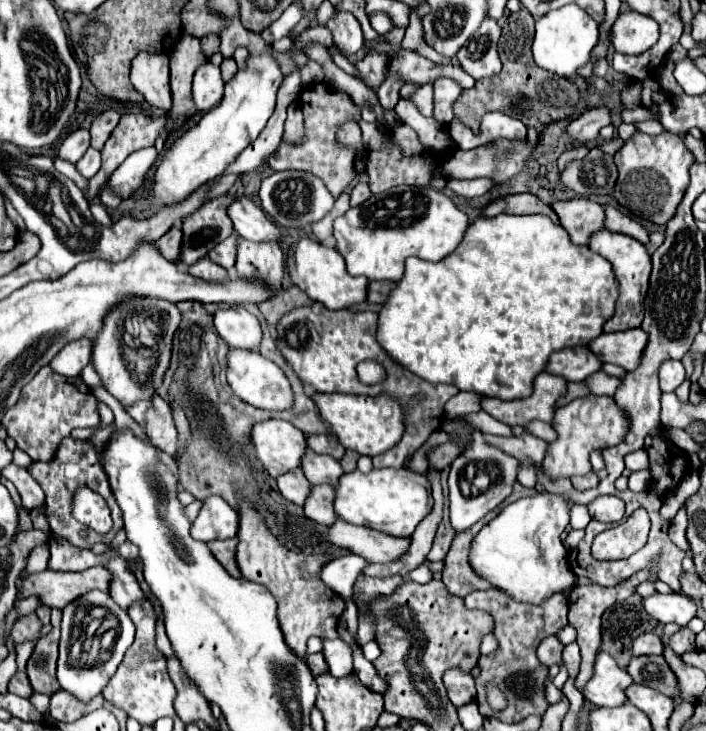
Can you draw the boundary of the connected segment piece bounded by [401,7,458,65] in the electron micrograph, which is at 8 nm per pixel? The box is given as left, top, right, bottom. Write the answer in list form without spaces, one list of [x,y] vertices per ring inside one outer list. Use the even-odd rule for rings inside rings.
[[[416,7],[411,9],[410,23],[405,31],[405,36],[401,42],[403,49],[410,49],[416,51],[421,56],[429,59],[434,63],[446,64],[458,64],[457,58],[447,58],[438,54],[432,47],[426,44],[423,39],[423,29],[421,24],[421,18],[416,14]]]

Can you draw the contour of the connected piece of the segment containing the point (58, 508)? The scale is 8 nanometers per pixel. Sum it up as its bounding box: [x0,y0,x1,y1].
[28,436,123,549]

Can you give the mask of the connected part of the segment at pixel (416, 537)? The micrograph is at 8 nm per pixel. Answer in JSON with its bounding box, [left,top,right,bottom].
[364,467,444,579]

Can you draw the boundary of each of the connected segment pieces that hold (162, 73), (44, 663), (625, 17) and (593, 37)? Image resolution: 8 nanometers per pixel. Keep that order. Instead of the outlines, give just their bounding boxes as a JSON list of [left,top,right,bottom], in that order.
[[130,55,172,111],[26,625,60,695],[612,11,658,55],[532,3,598,79]]

